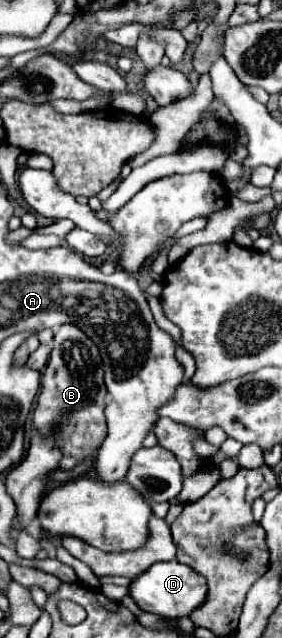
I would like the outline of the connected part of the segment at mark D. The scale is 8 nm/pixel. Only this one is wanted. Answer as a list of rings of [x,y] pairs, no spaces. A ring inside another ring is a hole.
[[[177,560],[157,562],[147,572],[137,576],[137,580],[131,582],[129,596],[145,612],[153,612],[167,620],[177,620],[177,618],[189,616],[193,608],[199,608],[207,600],[207,580],[199,576],[195,570],[191,570],[189,566],[179,564]]]

